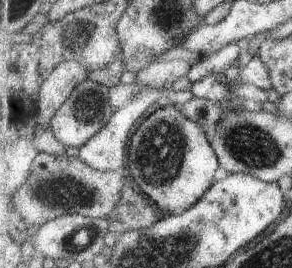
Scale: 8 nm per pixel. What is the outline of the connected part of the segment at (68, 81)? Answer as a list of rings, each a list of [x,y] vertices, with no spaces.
[[[74,60],[62,62],[57,65],[54,71],[42,82],[42,89],[39,91],[38,100],[38,125],[50,129],[50,119],[55,119],[57,111],[66,103],[74,89],[80,83],[89,79],[88,69],[84,64]]]

